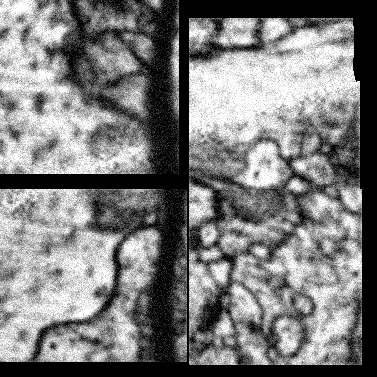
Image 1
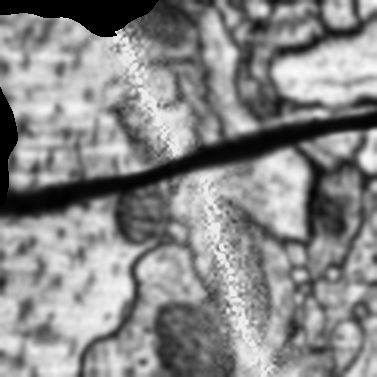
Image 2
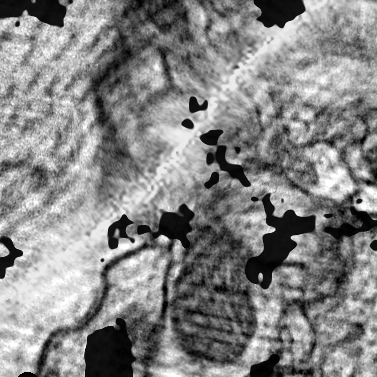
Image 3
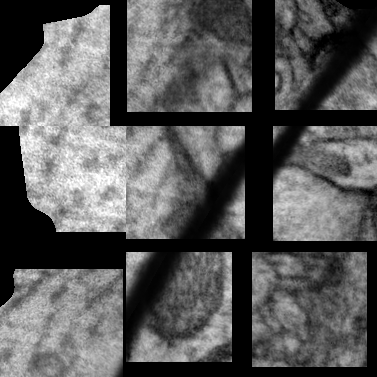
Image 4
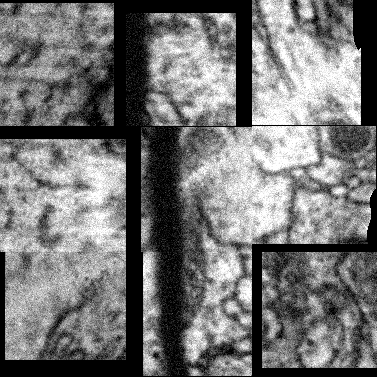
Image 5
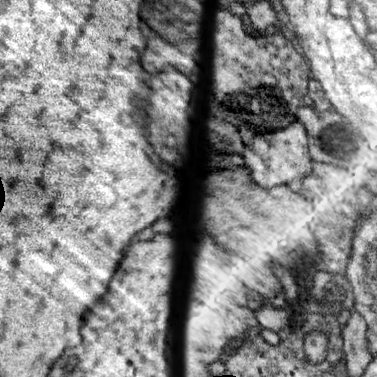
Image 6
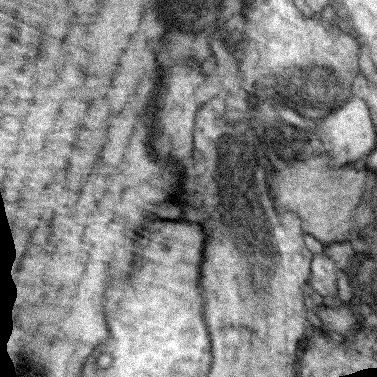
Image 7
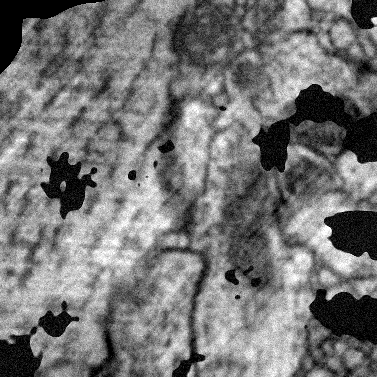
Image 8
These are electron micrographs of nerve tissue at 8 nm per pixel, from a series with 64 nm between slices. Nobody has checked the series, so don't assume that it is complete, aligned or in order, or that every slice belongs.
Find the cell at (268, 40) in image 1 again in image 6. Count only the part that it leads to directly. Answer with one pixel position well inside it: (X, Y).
(339, 7)

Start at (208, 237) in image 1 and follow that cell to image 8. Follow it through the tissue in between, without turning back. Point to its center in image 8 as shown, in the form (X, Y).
(328, 277)

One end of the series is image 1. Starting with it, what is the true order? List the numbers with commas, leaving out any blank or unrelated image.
1, 2, 3, 4, 5, 6, 7, 8

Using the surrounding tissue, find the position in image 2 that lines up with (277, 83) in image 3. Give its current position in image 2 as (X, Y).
(276, 90)

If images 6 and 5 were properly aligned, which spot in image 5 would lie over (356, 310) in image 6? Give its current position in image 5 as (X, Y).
(359, 312)

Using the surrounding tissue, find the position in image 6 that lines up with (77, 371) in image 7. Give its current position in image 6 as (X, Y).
(44, 371)

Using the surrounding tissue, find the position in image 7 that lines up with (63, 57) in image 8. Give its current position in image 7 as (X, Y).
(44, 39)

